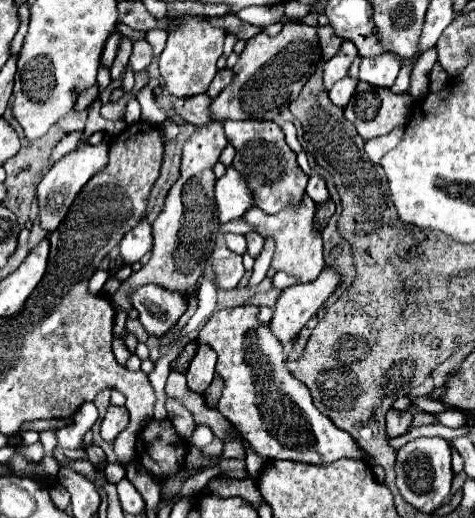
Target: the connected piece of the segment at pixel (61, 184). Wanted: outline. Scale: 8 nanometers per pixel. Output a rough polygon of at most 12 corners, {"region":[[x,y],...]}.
{"region":[[83,145],[37,185],[39,221],[53,233],[81,187],[109,161],[109,145]]}

